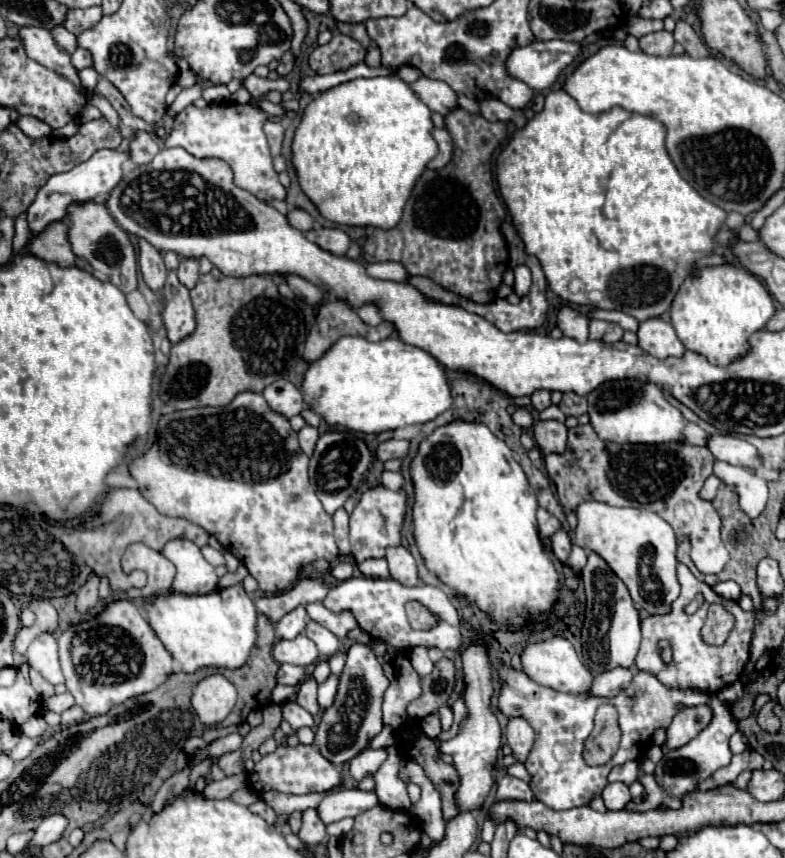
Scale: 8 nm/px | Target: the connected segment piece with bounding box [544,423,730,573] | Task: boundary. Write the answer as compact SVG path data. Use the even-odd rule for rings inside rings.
M578 425L568 431L568 451L566 453L552 453L544 457L546 471L550 479L556 483L558 489L558 499L560 505L564 507L566 513L572 513L580 501L594 499L594 493L604 495L604 503L616 505L616 507L636 507L636 509L648 509L658 513L664 521L668 521L680 539L688 539L692 545L690 557L700 573L720 573L730 559L726 547L720 541L720 525L722 517L718 511L712 507L710 501L704 501L700 497L700 489L706 481L706 475L712 473L714 457L706 447L696 447L688 443L660 443L660 445L620 445L620 443L610 443L602 441L594 427L588 425Z

